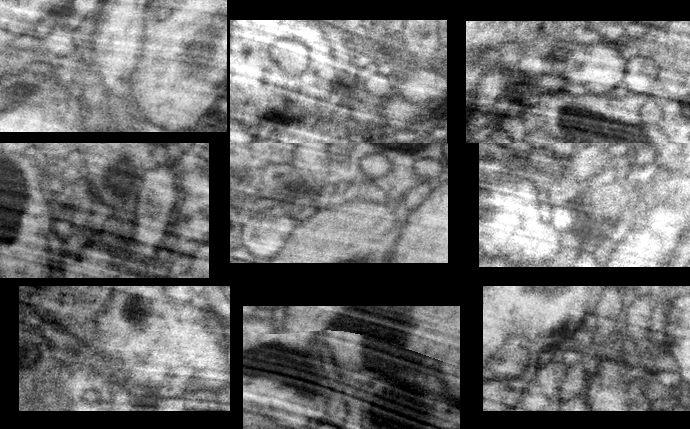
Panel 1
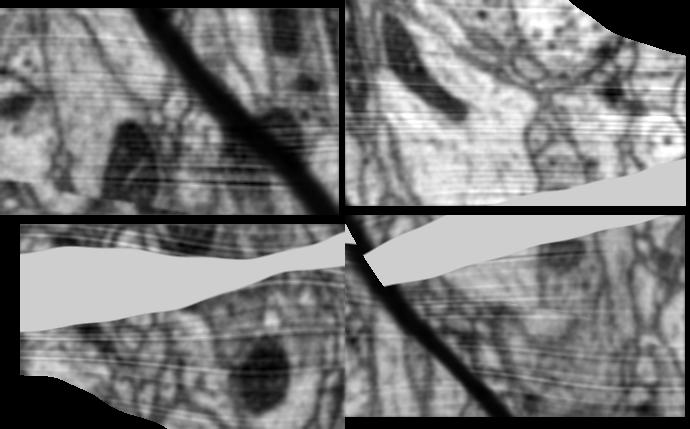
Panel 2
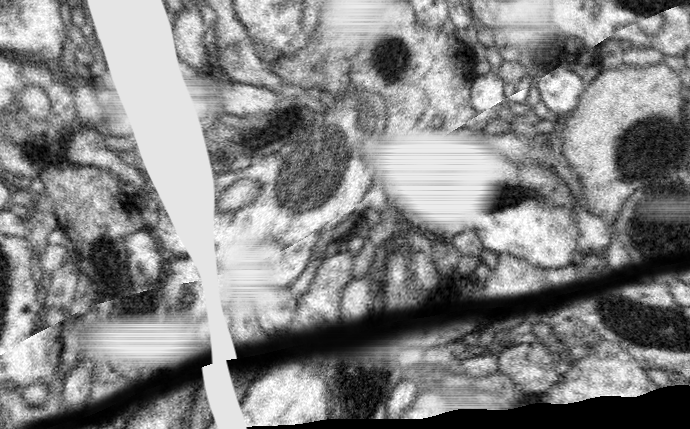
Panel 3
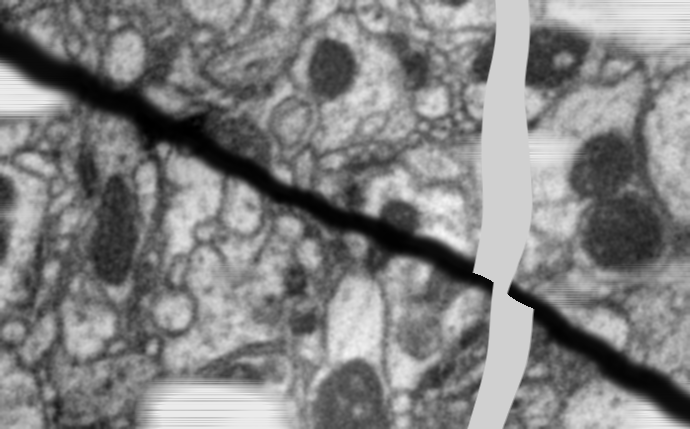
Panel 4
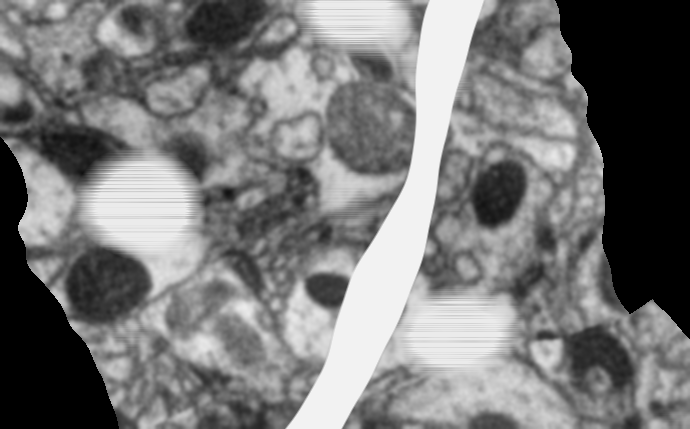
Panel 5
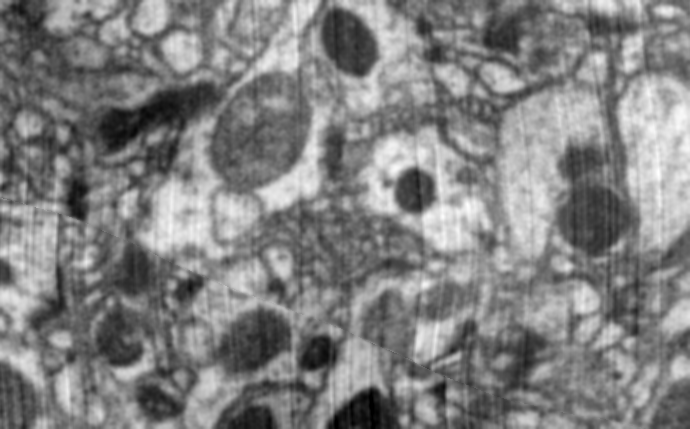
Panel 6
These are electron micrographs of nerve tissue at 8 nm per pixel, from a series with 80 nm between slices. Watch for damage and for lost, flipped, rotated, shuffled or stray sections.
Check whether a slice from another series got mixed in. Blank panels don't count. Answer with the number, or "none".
2

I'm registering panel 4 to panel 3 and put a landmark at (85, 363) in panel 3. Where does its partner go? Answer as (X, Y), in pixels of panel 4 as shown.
(62, 298)

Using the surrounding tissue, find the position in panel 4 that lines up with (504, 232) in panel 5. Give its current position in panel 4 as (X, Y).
(368, 78)

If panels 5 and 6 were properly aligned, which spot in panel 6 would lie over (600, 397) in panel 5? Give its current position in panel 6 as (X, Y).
(553, 44)

